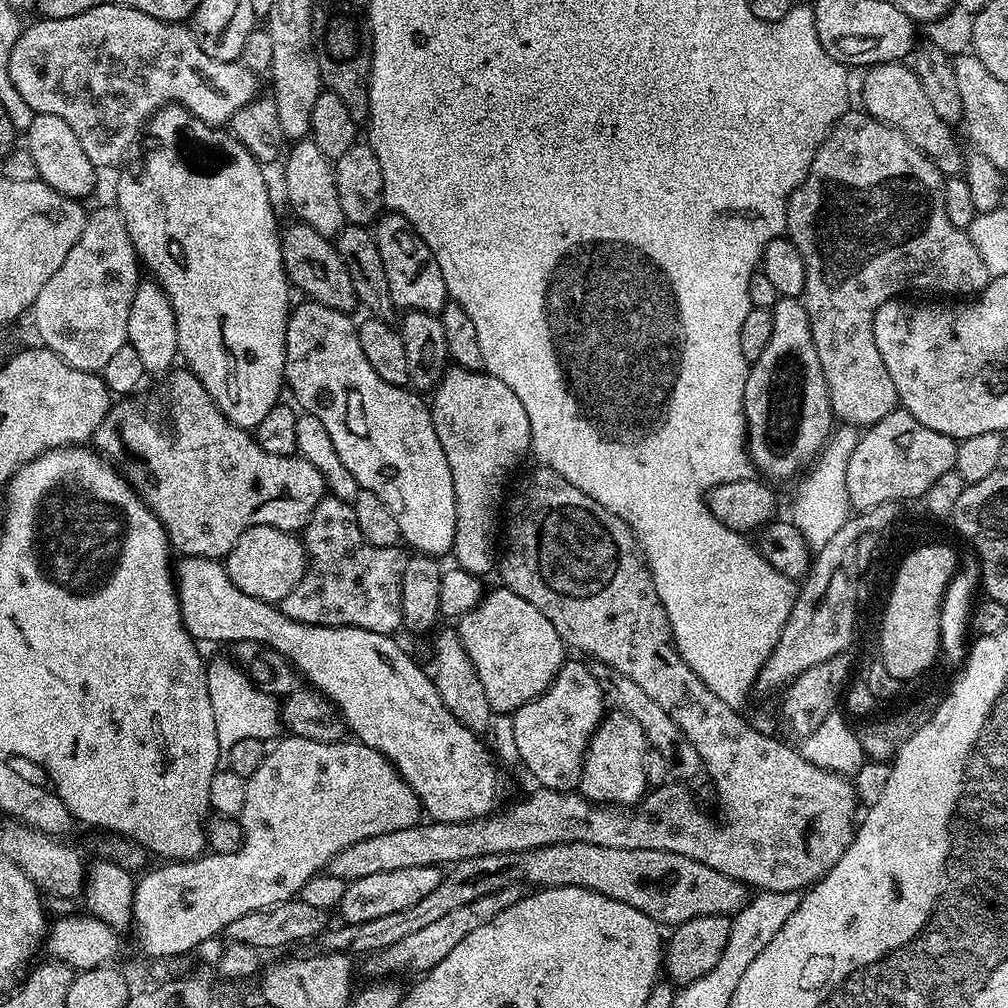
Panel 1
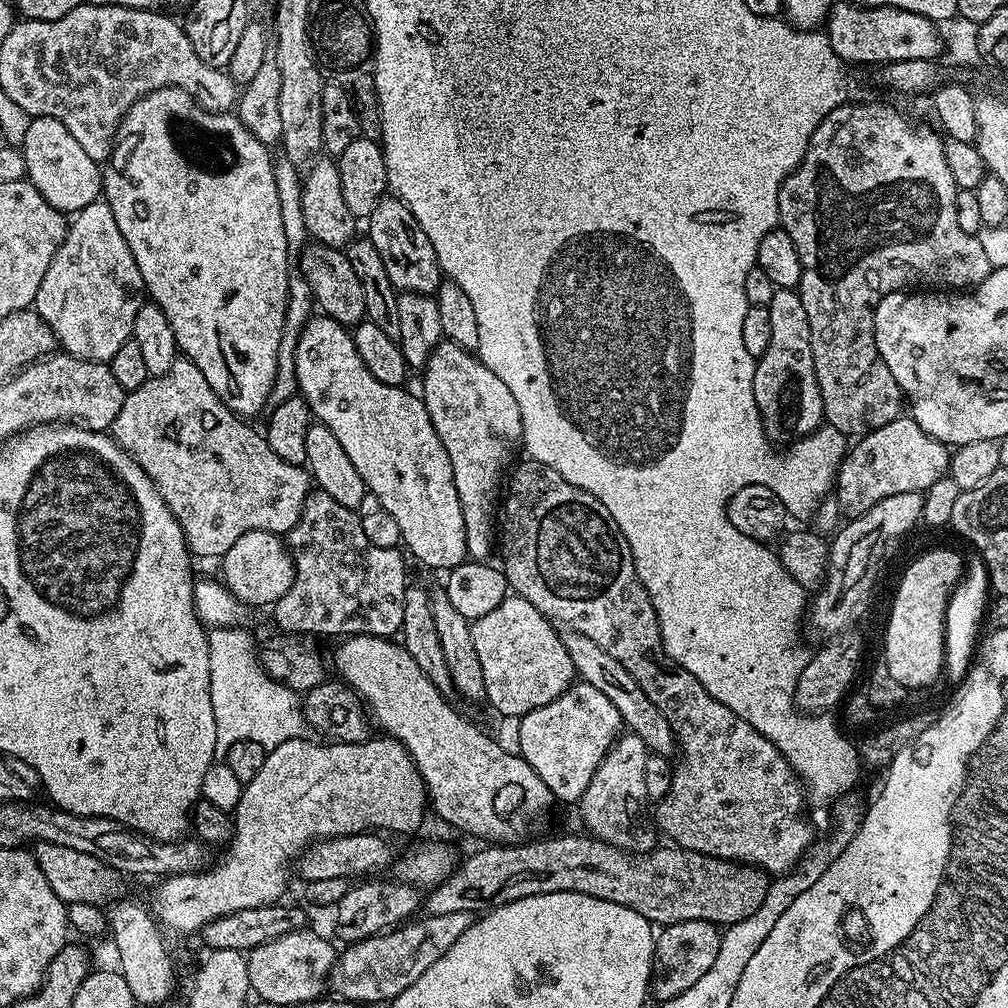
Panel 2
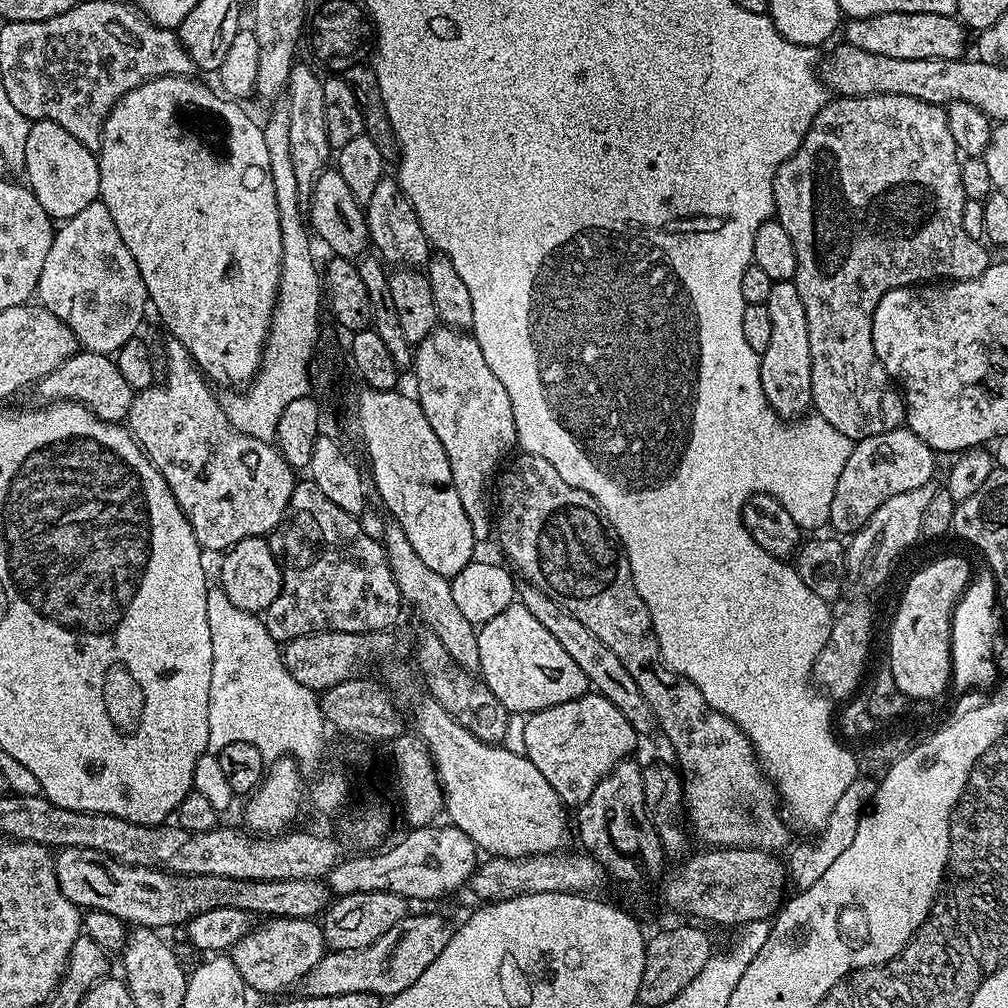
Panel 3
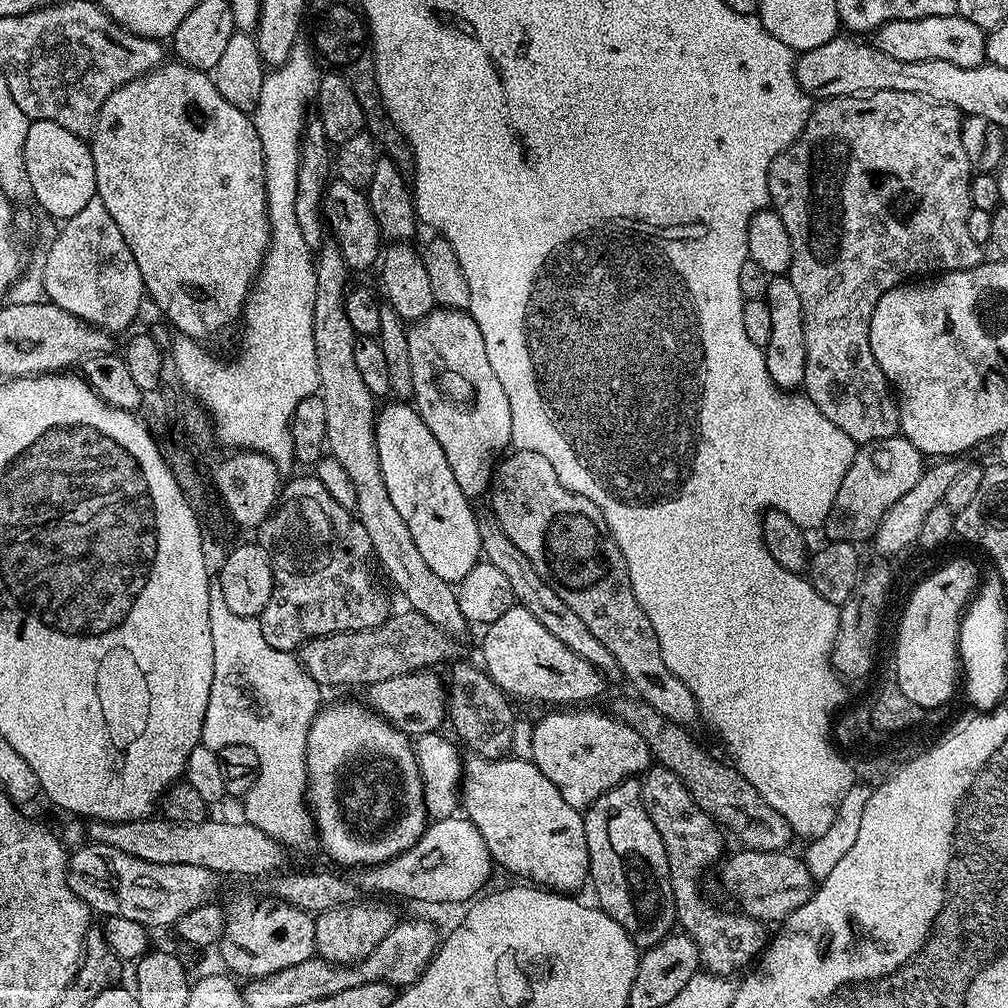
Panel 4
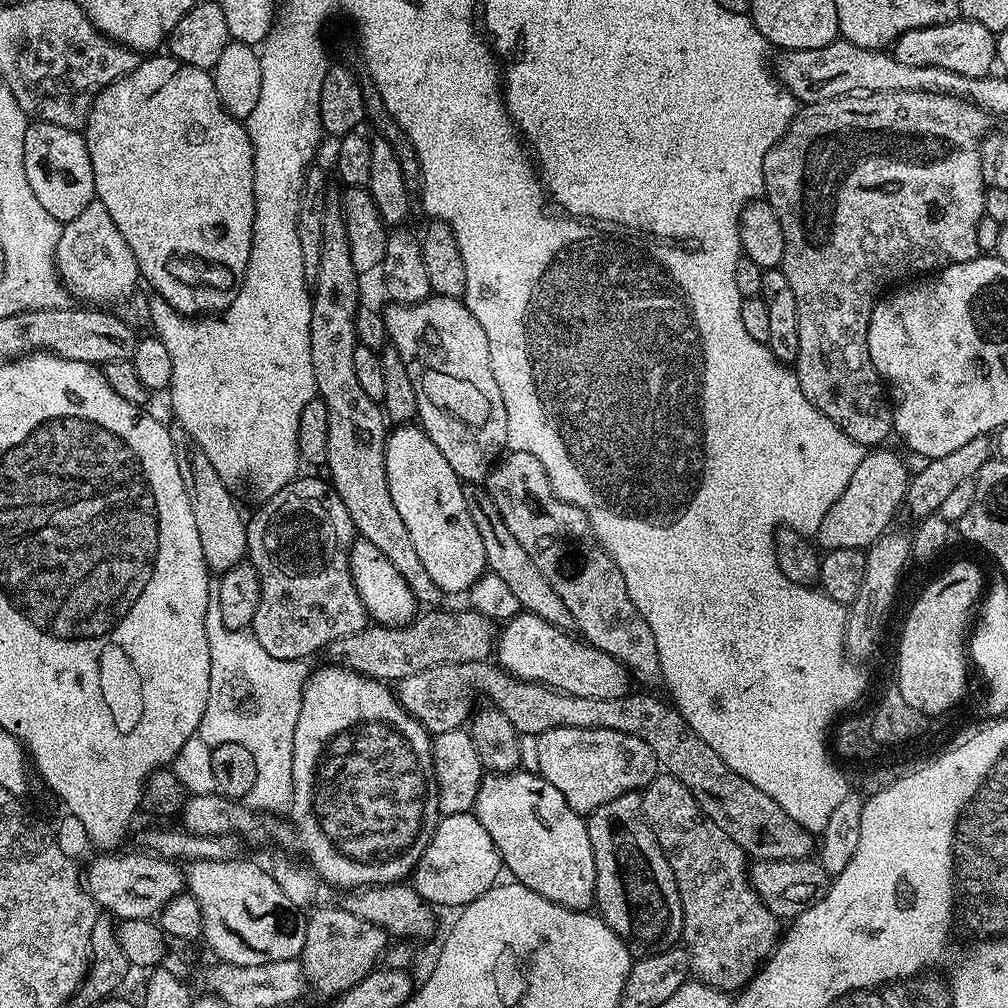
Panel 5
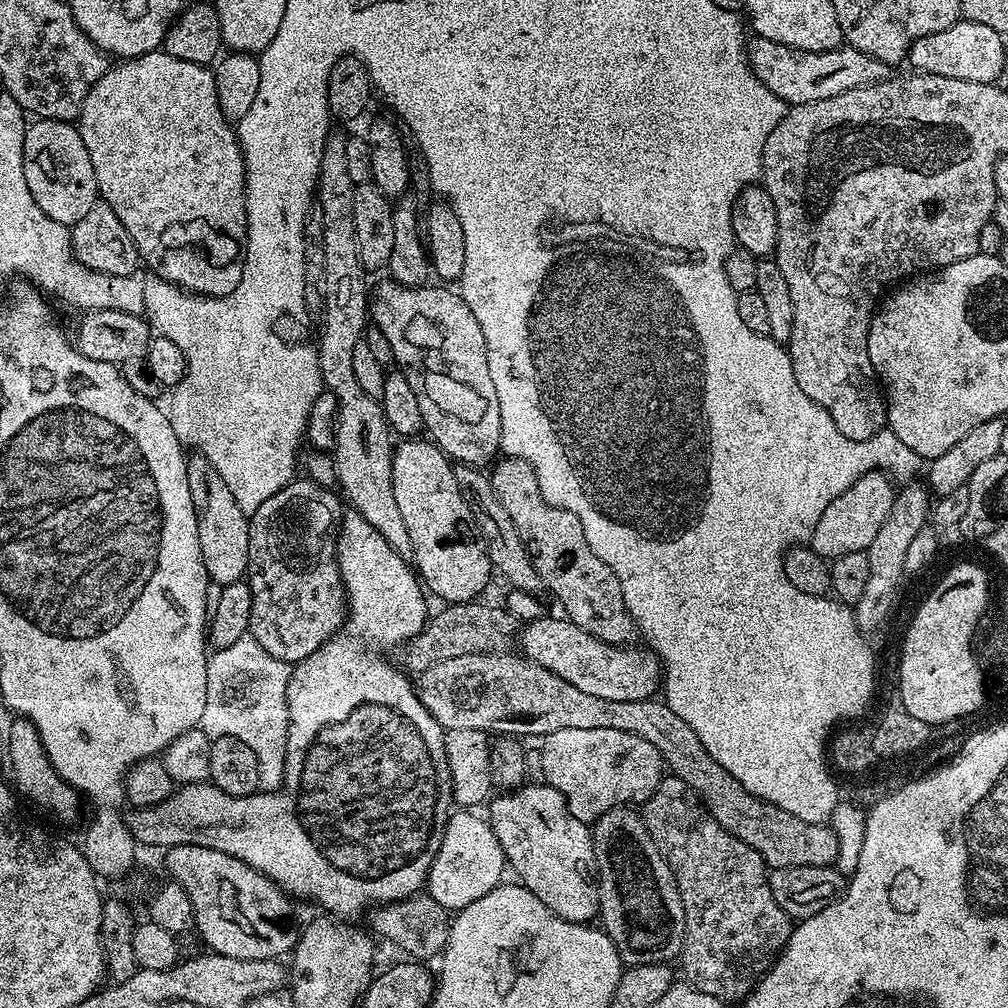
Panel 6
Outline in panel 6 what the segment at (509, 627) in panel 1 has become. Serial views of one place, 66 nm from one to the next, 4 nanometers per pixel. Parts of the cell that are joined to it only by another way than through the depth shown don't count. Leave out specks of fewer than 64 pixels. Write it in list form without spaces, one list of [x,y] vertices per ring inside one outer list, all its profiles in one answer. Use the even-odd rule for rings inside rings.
[[[547,614],[523,625],[518,644],[524,647],[521,648],[523,655],[529,660],[558,674],[558,678],[570,682],[570,686],[578,686],[584,694],[610,698],[610,702],[651,700],[661,691],[662,665],[655,652],[644,646],[607,644],[582,630],[574,621],[557,616]]]

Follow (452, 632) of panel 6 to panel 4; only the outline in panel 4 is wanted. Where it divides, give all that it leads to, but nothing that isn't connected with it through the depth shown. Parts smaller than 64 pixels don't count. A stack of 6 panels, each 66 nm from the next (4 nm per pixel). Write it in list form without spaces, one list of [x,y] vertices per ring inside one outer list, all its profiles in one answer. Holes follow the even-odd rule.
[[[404,610],[401,616],[389,615],[385,624],[377,628],[335,632],[308,640],[298,649],[298,659],[306,674],[318,685],[329,684],[332,688],[340,688],[343,684],[367,686],[386,682],[386,678],[435,669],[439,660],[448,662],[453,659],[452,644],[453,641],[440,632],[434,622],[422,618],[422,614]]]

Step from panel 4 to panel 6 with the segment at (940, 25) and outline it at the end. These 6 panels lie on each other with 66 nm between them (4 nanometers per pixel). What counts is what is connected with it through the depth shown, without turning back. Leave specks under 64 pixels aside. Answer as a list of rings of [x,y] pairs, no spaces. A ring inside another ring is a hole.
[[[961,18],[946,30],[938,30],[938,34],[926,34],[926,38],[914,40],[906,64],[907,67],[912,67],[909,69],[926,76],[996,84],[1000,71],[1004,68],[1004,40],[1005,37],[998,30],[990,30],[990,26],[982,26],[982,22],[970,22]]]

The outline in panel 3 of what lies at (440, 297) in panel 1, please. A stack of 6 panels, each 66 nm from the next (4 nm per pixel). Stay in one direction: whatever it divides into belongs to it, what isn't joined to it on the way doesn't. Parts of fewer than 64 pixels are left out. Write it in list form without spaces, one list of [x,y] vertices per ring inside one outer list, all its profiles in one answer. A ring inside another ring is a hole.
[[[385,178],[378,182],[374,194],[370,194],[366,202],[364,217],[368,223],[368,238],[371,247],[377,248],[375,251],[385,265],[407,266],[412,270],[427,265],[430,259],[430,245],[422,230],[422,222],[418,222],[418,214],[410,198],[406,198],[399,179]]]

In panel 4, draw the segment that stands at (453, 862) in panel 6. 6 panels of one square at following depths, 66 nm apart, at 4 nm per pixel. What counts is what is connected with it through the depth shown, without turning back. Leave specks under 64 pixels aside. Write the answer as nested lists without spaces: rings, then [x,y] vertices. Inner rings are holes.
[[[454,815],[433,821],[425,828],[422,838],[402,855],[398,855],[386,863],[359,867],[355,871],[357,874],[354,875],[354,882],[363,893],[364,891],[380,894],[392,893],[426,904],[456,904],[458,902],[466,904],[484,890],[482,888],[487,882],[492,868],[494,869],[494,862],[478,828],[467,817]]]

